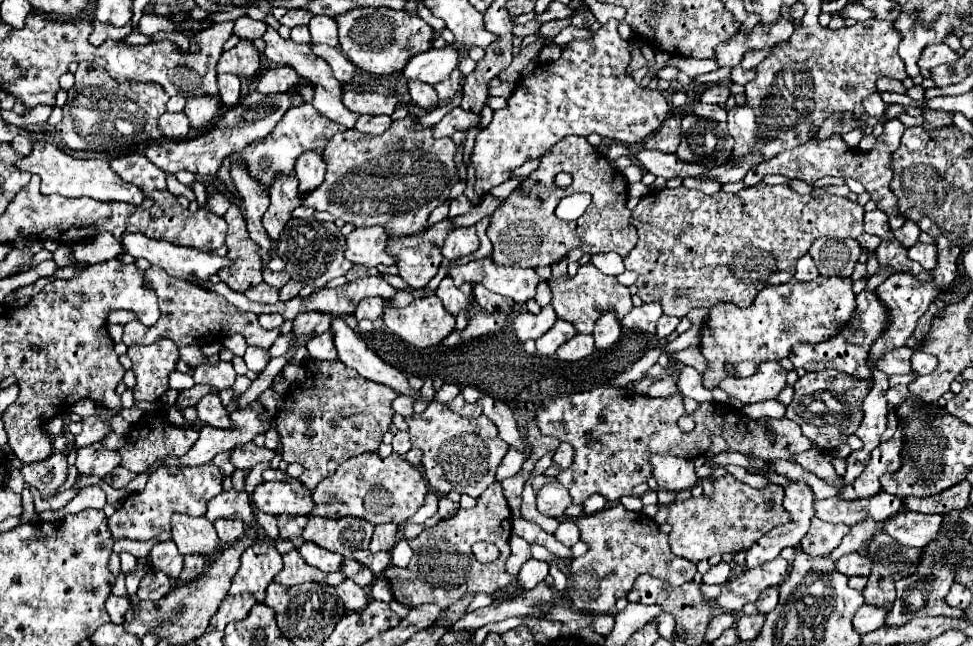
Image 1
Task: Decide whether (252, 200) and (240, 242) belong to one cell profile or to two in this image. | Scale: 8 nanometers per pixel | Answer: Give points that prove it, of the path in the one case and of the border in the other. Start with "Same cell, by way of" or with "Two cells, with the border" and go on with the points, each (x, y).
Two cells, with the border (243, 212), (244, 219), (247, 223), (249, 236), (252, 238), (252, 241), (256, 242), (257, 248), (259, 249), (259, 258), (263, 268)

